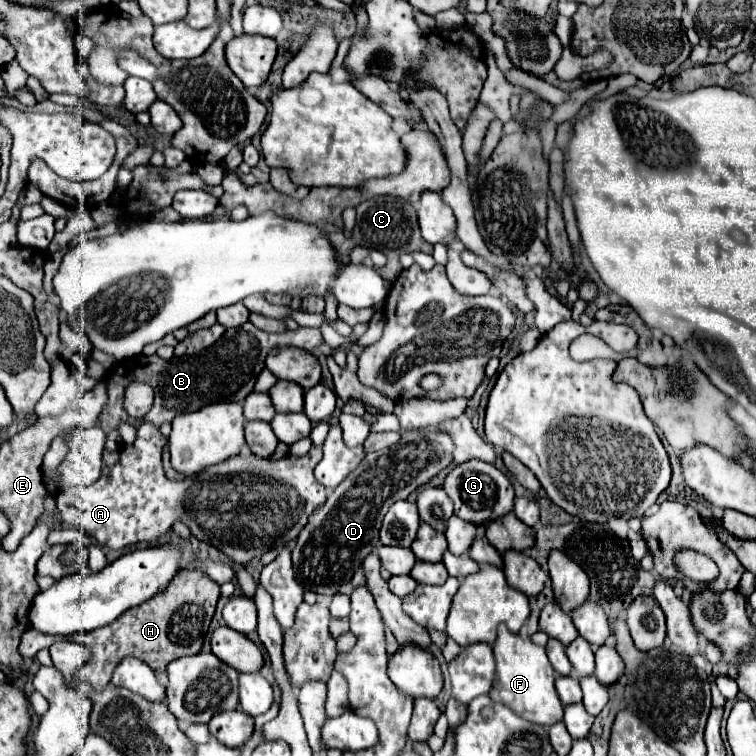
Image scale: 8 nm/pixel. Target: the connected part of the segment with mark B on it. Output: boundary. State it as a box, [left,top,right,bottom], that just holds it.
[100,323,324,453]

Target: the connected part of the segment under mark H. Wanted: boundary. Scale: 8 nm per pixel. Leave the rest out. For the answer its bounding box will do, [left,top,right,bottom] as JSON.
[66,571,220,691]

